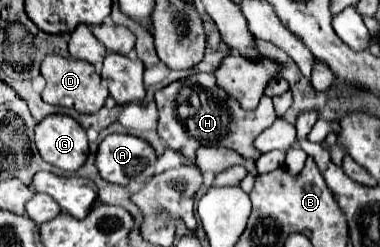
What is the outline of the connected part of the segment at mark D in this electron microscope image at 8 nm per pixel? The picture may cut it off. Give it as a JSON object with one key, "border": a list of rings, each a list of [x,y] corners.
{"border":[[[47,55],[41,63],[41,75],[45,77],[47,85],[43,89],[43,101],[51,105],[61,105],[75,109],[79,113],[97,113],[105,99],[109,97],[105,85],[101,83],[101,77],[97,73],[97,67],[79,59],[65,59],[61,55]]]}

